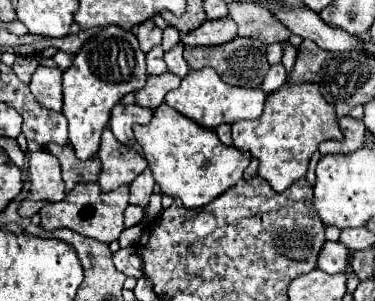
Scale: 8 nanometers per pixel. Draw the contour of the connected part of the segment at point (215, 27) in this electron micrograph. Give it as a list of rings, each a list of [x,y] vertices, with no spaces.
[[[227,16],[219,20],[207,20],[189,34],[181,34],[185,46],[217,46],[237,36],[237,24]]]

